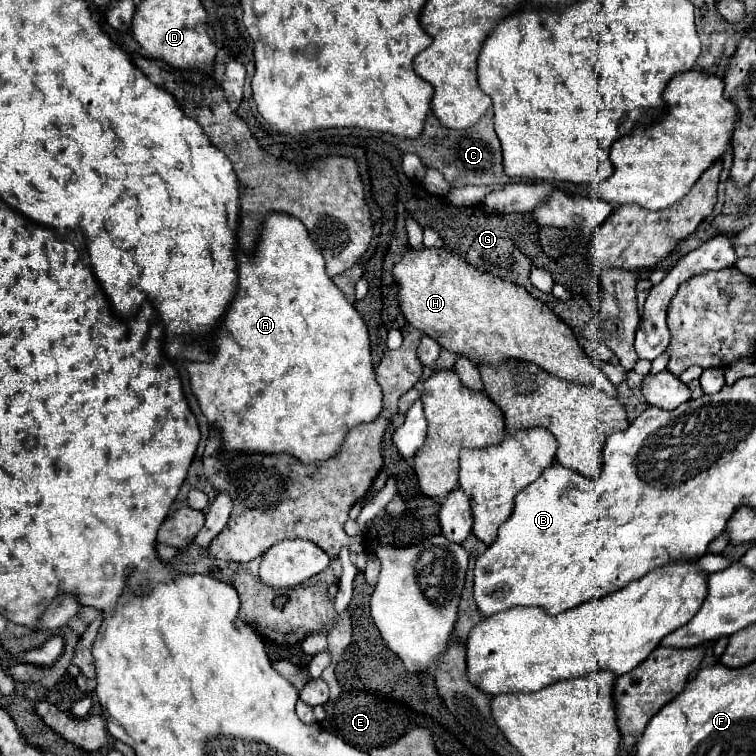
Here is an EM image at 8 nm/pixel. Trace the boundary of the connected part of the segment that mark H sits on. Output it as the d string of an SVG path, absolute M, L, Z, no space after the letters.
M445 247L407 249L393 265L393 279L399 287L397 301L405 321L447 351L465 355L473 363L485 361L489 365L499 365L505 359L531 361L559 379L593 385L617 397L615 385L585 357L569 325L521 285L485 273Z

